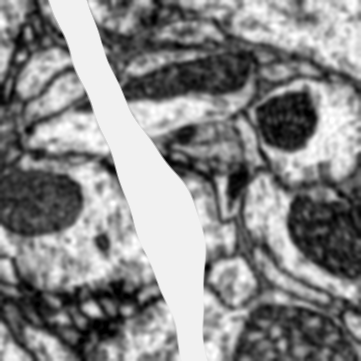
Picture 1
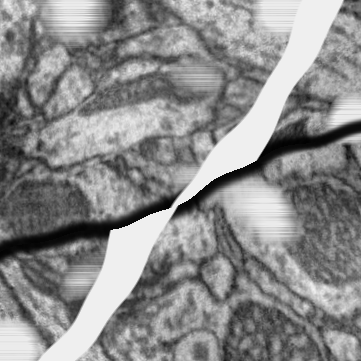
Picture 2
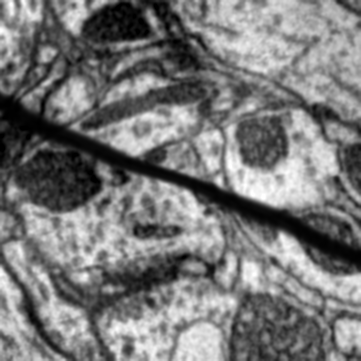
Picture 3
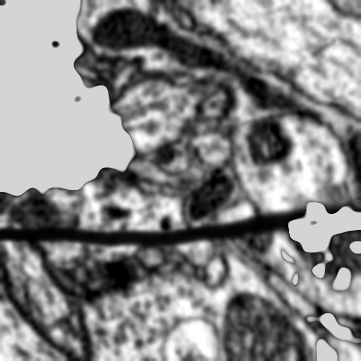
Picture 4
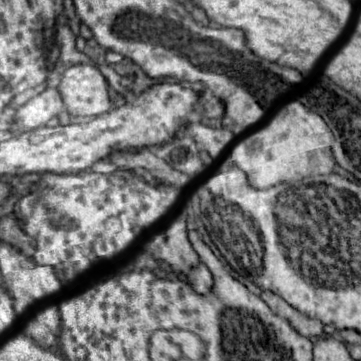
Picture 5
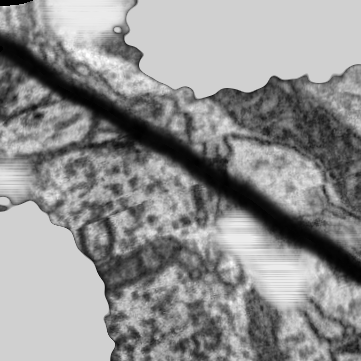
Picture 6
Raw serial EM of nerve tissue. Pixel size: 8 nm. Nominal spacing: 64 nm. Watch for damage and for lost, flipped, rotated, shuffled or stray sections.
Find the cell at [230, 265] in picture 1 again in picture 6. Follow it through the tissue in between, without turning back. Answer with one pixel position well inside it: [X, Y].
[229, 268]

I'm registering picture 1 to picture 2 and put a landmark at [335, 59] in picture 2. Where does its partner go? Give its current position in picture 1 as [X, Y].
[334, 28]

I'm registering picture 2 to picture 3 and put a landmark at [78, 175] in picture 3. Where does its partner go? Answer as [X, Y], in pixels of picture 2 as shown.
[61, 207]

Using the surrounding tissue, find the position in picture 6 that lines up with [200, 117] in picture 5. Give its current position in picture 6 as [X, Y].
[172, 129]

